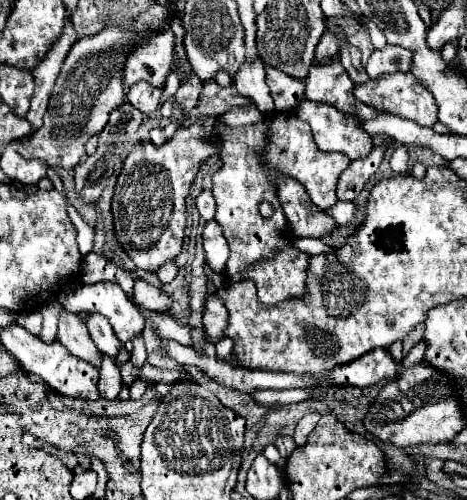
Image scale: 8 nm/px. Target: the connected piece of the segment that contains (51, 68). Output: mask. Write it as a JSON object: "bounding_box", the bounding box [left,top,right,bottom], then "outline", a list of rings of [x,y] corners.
{"bounding_box":[25,21,75,133],"outline":[[[67,21],[65,29],[63,29],[63,35],[57,39],[57,43],[47,53],[47,57],[33,71],[35,91],[33,91],[33,97],[31,97],[31,109],[25,115],[25,119],[33,125],[31,133],[35,133],[43,123],[43,115],[47,111],[47,103],[49,103],[55,79],[57,79],[57,75],[61,71],[61,65],[63,65],[63,61],[65,61],[73,43],[75,43],[75,29],[73,29],[71,21]]]}

